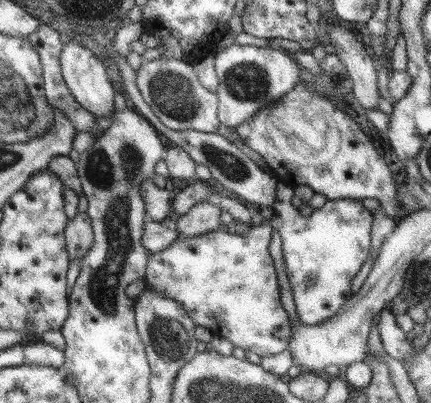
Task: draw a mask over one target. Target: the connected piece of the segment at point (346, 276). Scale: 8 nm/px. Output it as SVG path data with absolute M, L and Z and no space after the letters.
M280 181L276 194L278 200L271 207L274 212L269 223L281 236L284 264L292 286L299 321L303 325L323 323L337 315L343 304L354 294L351 281L359 273L371 248L373 213L363 206L361 200L327 200L323 207L315 208L312 215L304 217L291 204L293 188Z

